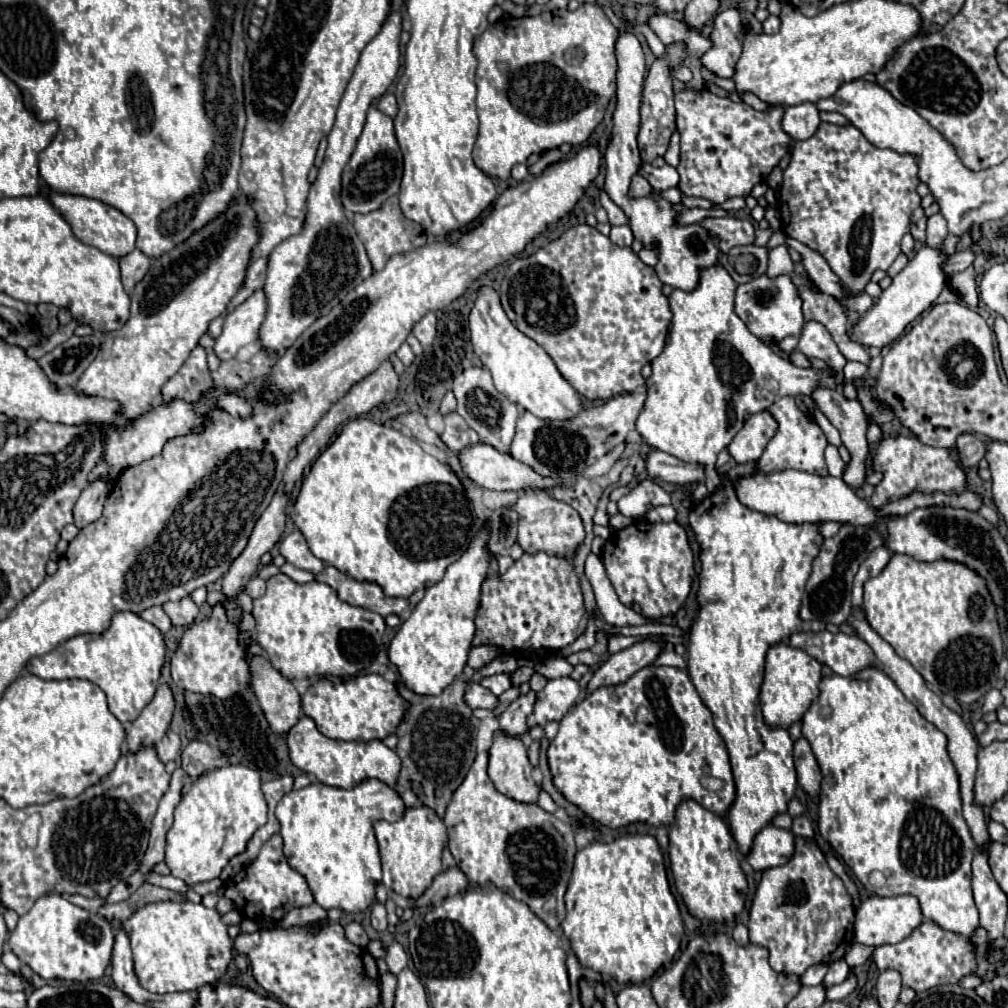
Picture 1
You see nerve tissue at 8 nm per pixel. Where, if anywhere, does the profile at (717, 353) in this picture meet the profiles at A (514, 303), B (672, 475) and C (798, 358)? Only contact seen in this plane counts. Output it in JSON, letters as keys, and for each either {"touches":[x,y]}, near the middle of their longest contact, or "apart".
{"A":{"touches":[668,330]},"B":{"touches":[683,460]},"C":{"touches":[798,366]}}

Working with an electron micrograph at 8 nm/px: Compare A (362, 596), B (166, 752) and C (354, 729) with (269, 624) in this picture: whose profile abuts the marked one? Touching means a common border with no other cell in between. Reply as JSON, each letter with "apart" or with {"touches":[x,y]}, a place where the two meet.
{"A":{"touches":[348,602]},"B":"apart","C":{"touches":[334,676]}}

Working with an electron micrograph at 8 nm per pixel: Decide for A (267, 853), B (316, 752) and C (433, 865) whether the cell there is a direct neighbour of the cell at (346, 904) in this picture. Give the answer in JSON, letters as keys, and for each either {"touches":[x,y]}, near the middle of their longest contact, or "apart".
{"A":{"touches":[293,868]},"B":{"touches":[356,784]},"C":{"touches":[377,841]}}

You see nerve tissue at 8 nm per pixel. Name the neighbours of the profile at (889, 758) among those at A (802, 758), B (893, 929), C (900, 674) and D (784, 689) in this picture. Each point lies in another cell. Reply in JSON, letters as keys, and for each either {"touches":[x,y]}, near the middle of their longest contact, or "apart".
{"A":{"touches":[817,764]},"B":{"touches":[902,894]},"C":{"touches":[945,748]},"D":{"touches":[814,700]}}

